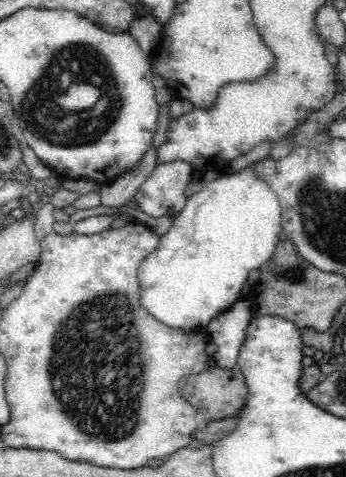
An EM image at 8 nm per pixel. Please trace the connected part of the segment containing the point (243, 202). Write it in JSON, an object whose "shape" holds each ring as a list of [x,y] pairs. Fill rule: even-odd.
{"shape":[[[247,166],[239,172],[217,173],[209,178],[201,190],[186,199],[184,209],[175,217],[173,226],[160,237],[159,245],[152,251],[139,266],[138,280],[140,285],[140,302],[156,320],[172,328],[201,328],[205,330],[208,323],[220,313],[227,311],[237,300],[242,297],[245,283],[249,273],[253,269],[260,269],[273,254],[279,241],[279,233],[282,231],[282,210],[279,198],[276,193],[263,180],[260,180],[252,166]]]}

